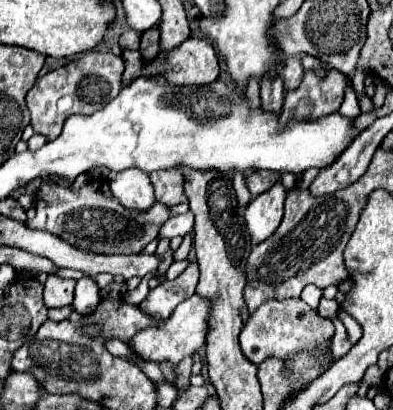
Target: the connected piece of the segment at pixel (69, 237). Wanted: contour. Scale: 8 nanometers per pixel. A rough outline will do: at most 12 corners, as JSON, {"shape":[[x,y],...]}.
{"shape":[[104,178],[44,182],[24,224],[94,254],[136,254],[170,208],[128,210]]}

